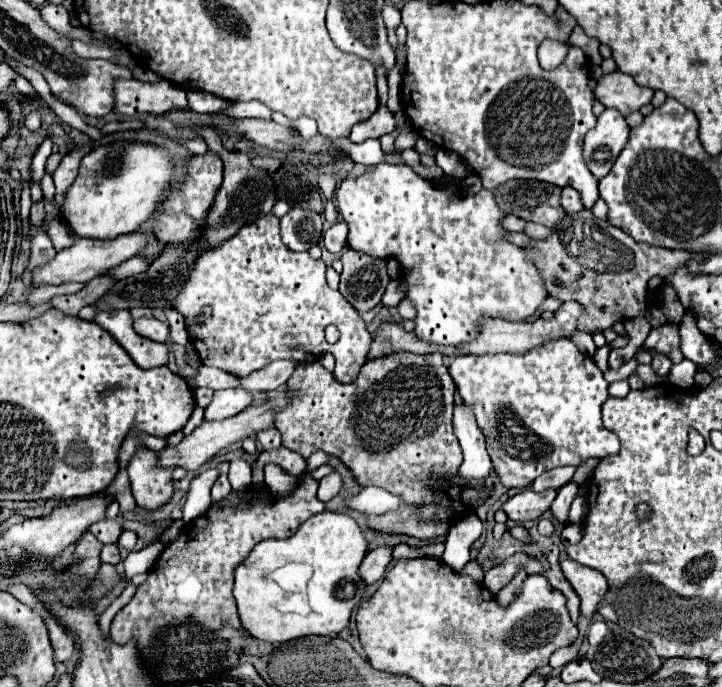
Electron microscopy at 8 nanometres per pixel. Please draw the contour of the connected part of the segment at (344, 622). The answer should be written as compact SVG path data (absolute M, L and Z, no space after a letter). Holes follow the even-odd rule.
M324 510L310 516L290 538L266 540L254 546L248 560L236 568L234 598L238 602L238 612L244 628L258 640L272 644L282 644L294 638L318 634L318 636L338 636L348 624L352 610L366 600L366 582L358 574L358 566L368 552L368 540L354 518L346 512ZM352 582L354 588L346 588Z

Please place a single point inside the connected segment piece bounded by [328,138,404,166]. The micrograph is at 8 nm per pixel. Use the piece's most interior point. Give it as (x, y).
(369, 152)

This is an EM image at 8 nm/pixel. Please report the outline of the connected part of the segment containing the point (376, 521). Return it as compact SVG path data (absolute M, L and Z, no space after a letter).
M400 352L394 356L370 360L360 368L360 374L350 384L340 384L332 372L328 371L318 360L310 364L298 364L294 374L288 380L288 388L296 390L292 404L280 412L276 420L276 428L282 434L282 444L288 450L294 450L308 458L316 450L324 450L330 456L340 458L358 478L362 486L380 486L388 492L394 492L406 500L406 504L426 504L436 502L440 504L440 524L434 522L418 522L410 508L388 512L386 516L366 516L368 526L380 532L398 532L408 534L420 540L444 536L448 526L456 514L464 512L464 508L452 508L450 498L446 502L440 500L438 494L432 490L446 490L450 480L456 480L456 486L474 486L484 488L484 484L464 484L458 478L456 470L462 464L462 450L452 430L452 406L454 406L454 380L450 378L444 356L442 354L426 354L416 356L408 352Z

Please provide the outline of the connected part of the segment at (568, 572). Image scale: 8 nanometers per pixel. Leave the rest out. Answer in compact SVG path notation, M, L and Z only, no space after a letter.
M570 558L562 560L560 568L562 568L566 580L572 584L572 588L580 596L580 600L582 600L580 608L598 608L600 600L608 592L606 578L598 570L582 566Z

